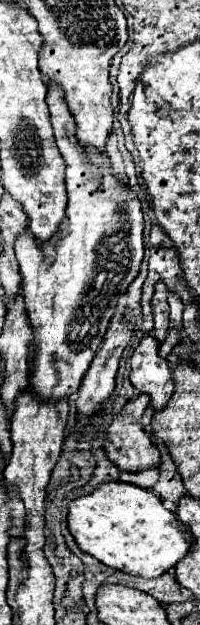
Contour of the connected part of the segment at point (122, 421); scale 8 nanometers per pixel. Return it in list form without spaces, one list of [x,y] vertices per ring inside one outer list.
[[[139,394],[139,398],[129,400],[125,404],[125,408],[115,416],[115,420],[111,422],[111,426],[107,430],[107,440],[105,440],[103,448],[107,452],[107,458],[113,464],[117,464],[121,472],[139,472],[139,470],[147,470],[147,468],[157,468],[161,464],[159,450],[151,444],[149,436],[145,434],[145,430],[141,426],[141,416],[147,406],[149,406],[147,396]]]

